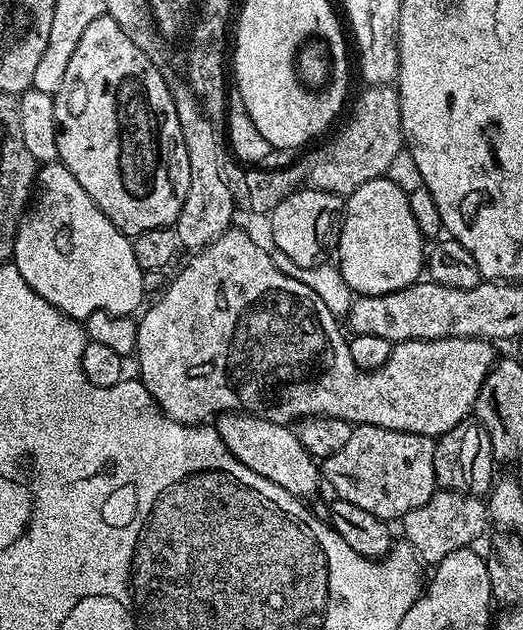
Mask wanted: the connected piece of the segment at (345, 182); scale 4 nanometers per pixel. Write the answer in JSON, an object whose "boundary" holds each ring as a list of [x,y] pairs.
{"boundary":[[[391,84],[388,86],[371,86],[362,89],[362,91],[353,108],[350,107],[351,118],[345,126],[340,128],[333,140],[322,141],[319,144],[322,145],[311,152],[307,183],[314,190],[322,190],[342,196],[353,194],[360,185],[367,184],[369,180],[384,177],[388,173],[391,162],[395,160],[395,156],[404,149],[405,137],[402,132],[401,99],[397,94],[396,87]]]}

